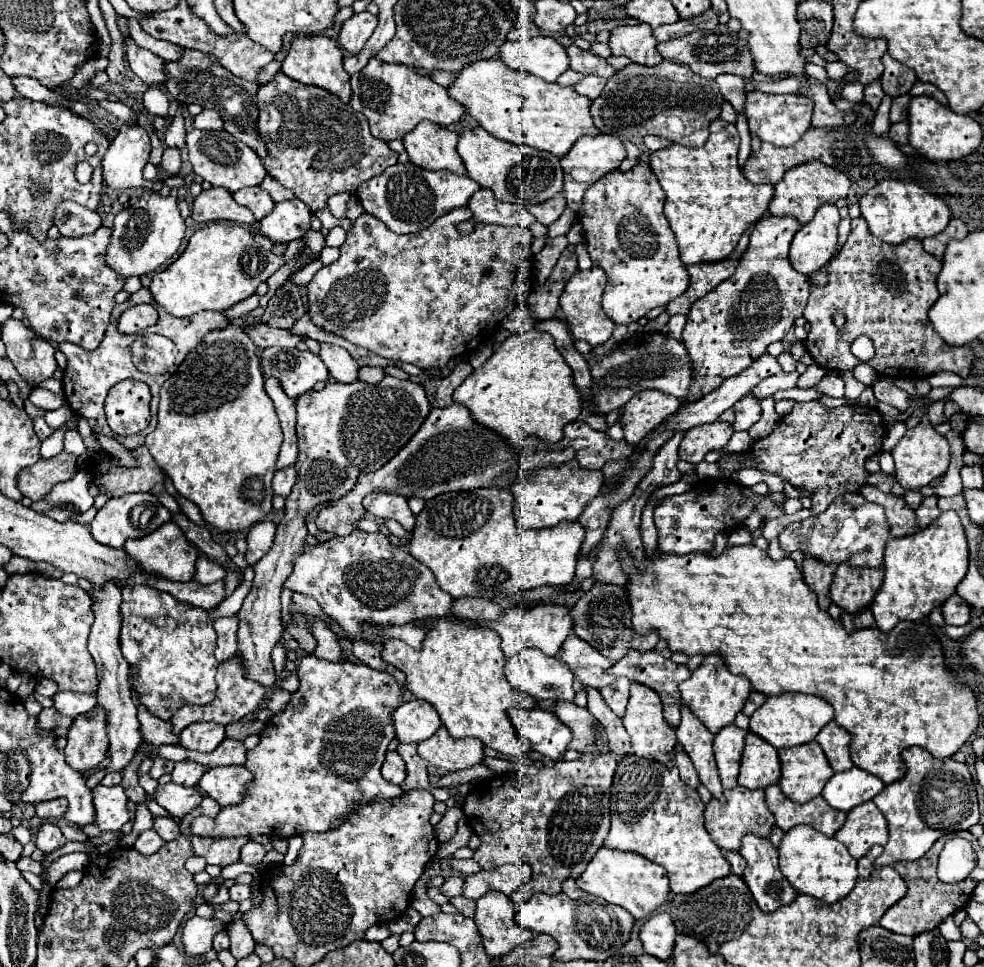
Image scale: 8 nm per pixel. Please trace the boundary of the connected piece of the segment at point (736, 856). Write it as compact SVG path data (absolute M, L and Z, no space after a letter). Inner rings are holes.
M732 851L724 853L724 857L726 857L726 859L728 859L728 863L732 865L732 873L734 873L734 875L738 875L738 877L742 877L742 873L744 873L744 867L746 867L746 861L744 861L744 857L742 857L740 853L732 853Z

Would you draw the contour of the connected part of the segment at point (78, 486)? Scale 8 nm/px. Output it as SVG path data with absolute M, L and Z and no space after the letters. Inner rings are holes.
M80 469L76 477L72 477L66 483L58 483L46 501L34 503L36 511L46 511L62 503L74 503L80 511L88 511L94 505L94 497L88 493L88 487L92 483L92 475Z

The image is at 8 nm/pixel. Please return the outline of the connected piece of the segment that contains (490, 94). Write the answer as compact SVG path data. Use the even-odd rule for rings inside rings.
M500 59L464 67L448 93L464 105L490 135L516 145L536 147L556 157L564 157L580 137L600 133L592 121L592 101L578 95L574 87L546 83L526 71L514 71Z

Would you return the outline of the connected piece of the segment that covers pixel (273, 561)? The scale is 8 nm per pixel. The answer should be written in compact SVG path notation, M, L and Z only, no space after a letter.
M386 377L378 385L368 383L326 383L322 391L306 391L296 399L296 435L298 435L298 463L296 463L296 485L292 493L286 497L284 515L278 523L276 539L272 549L254 565L254 585L246 595L242 609L238 611L238 655L246 665L246 677L262 683L264 687L274 687L276 675L272 665L272 649L282 639L282 623L280 623L280 591L284 581L292 571L292 561L298 557L298 551L306 543L306 517L326 503L334 503L342 499L356 487L358 475L362 471L376 471L384 467L420 429L426 415L430 413L430 403L426 399L424 387L414 381L400 381L396 377Z

